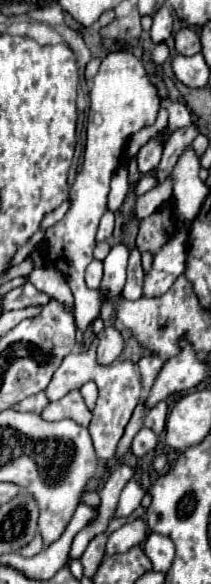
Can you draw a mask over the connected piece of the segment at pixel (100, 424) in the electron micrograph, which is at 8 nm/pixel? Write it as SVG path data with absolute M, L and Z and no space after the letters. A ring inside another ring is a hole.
M90 346L88 350L84 350L82 354L68 354L64 358L64 362L58 366L58 370L54 372L52 382L48 384L45 393L48 394L50 402L63 398L66 394L74 389L79 389L79 382L94 381L98 386L98 400L96 406L108 406L108 414L92 414L92 442L96 448L96 454L100 460L108 460L114 456L118 440L124 434L124 428L130 420L130 414L134 412L136 404L144 398L144 390L140 384L140 374L138 374L138 366L132 360L118 360L110 366L100 366L96 362L96 352ZM82 372L82 373L76 373Z

